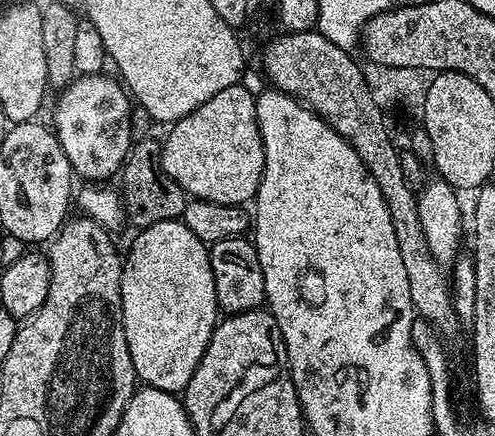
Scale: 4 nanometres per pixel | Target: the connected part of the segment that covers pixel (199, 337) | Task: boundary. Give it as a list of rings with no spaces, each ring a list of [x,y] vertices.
[[[184,219],[168,220],[167,222],[155,222],[155,226],[147,226],[136,233],[133,245],[129,248],[129,257],[126,255],[121,269],[121,321],[127,338],[127,346],[131,350],[131,362],[137,371],[138,381],[150,388],[158,388],[164,392],[174,394],[184,393],[187,382],[191,382],[191,374],[195,374],[195,366],[199,366],[199,358],[203,358],[203,350],[207,350],[207,342],[211,338],[214,328],[219,323],[219,309],[217,307],[217,295],[215,294],[215,278],[211,270],[211,258],[209,248],[191,230],[187,230]]]

